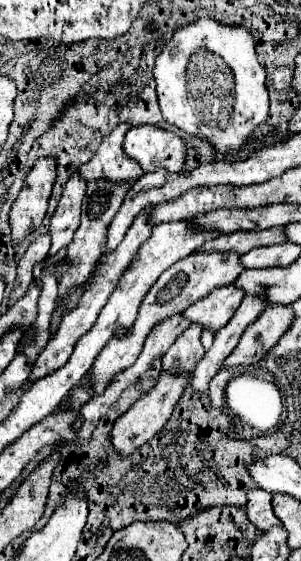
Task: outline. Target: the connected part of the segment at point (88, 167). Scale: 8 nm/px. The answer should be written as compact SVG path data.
M119 124L109 136L103 138L101 146L97 148L95 156L79 168L81 176L85 180L95 180L95 178L107 178L107 180L139 180L143 176L141 166L125 156L123 152L123 138L125 132L131 128L131 124Z

